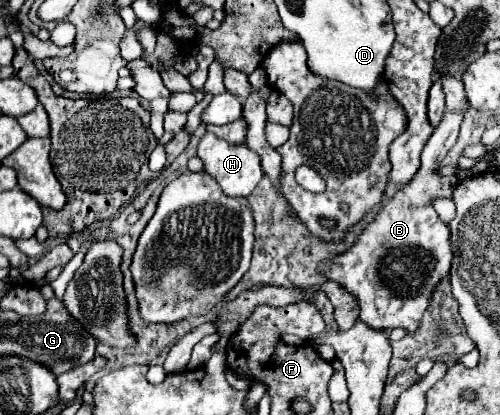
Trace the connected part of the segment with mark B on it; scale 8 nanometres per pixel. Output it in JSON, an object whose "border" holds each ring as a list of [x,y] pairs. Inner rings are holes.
{"border":[[[444,112],[440,124],[422,150],[420,172],[412,178],[404,190],[398,190],[376,214],[376,218],[366,224],[358,240],[348,252],[324,260],[318,272],[336,284],[340,284],[350,296],[356,298],[360,314],[358,320],[374,330],[404,328],[414,334],[418,330],[424,310],[430,306],[434,288],[450,272],[452,250],[450,250],[450,230],[438,218],[436,210],[430,206],[432,198],[452,198],[454,180],[436,174],[436,168],[454,146],[460,130],[462,114]]]}

